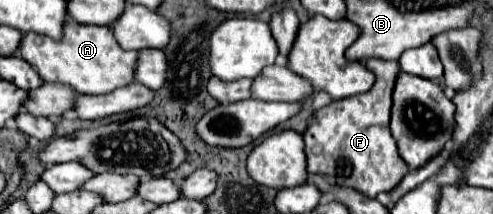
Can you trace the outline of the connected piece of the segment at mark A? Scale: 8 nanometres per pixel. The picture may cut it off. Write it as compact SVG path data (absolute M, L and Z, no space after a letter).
M70 18L64 22L60 40L46 38L44 34L24 34L16 54L24 58L44 82L68 84L80 94L108 94L118 86L130 84L138 56L136 52L122 50L114 42L108 26L86 26Z

